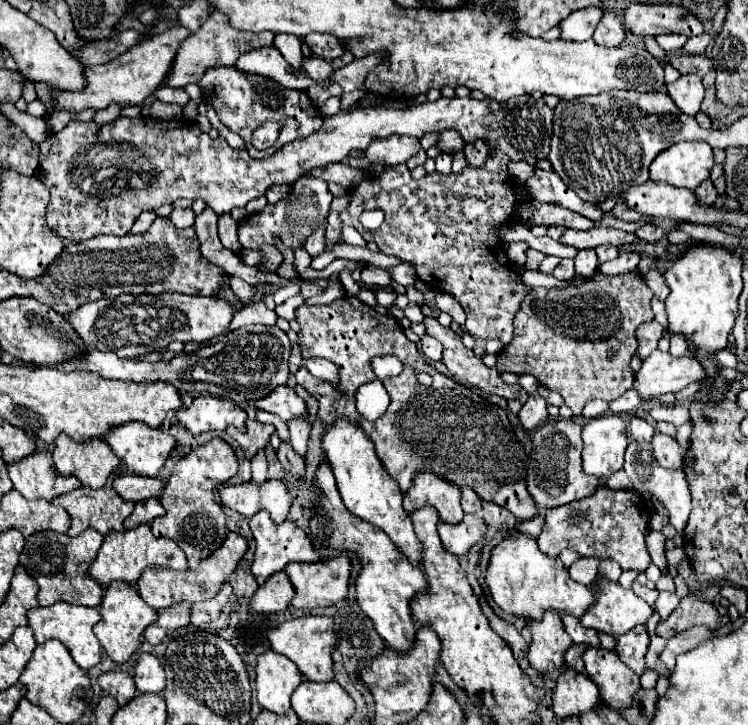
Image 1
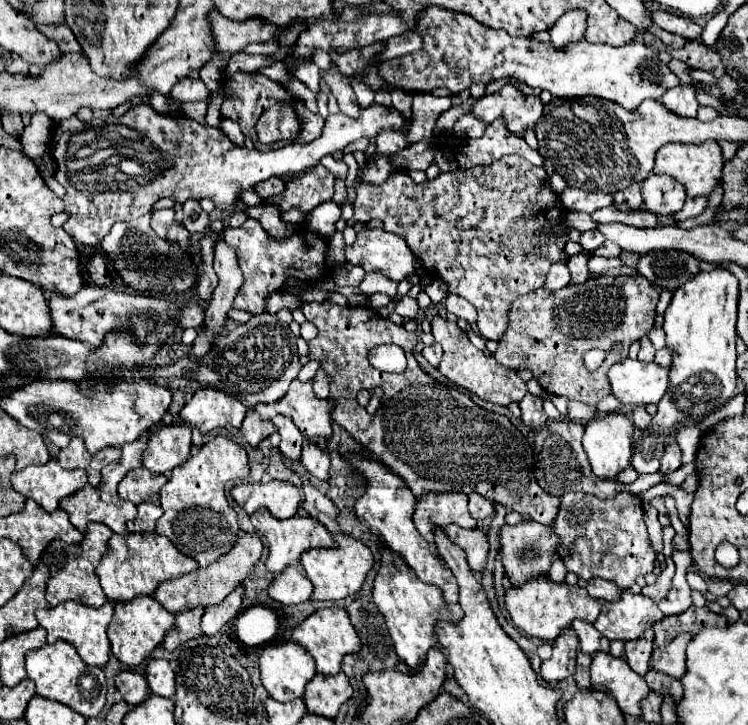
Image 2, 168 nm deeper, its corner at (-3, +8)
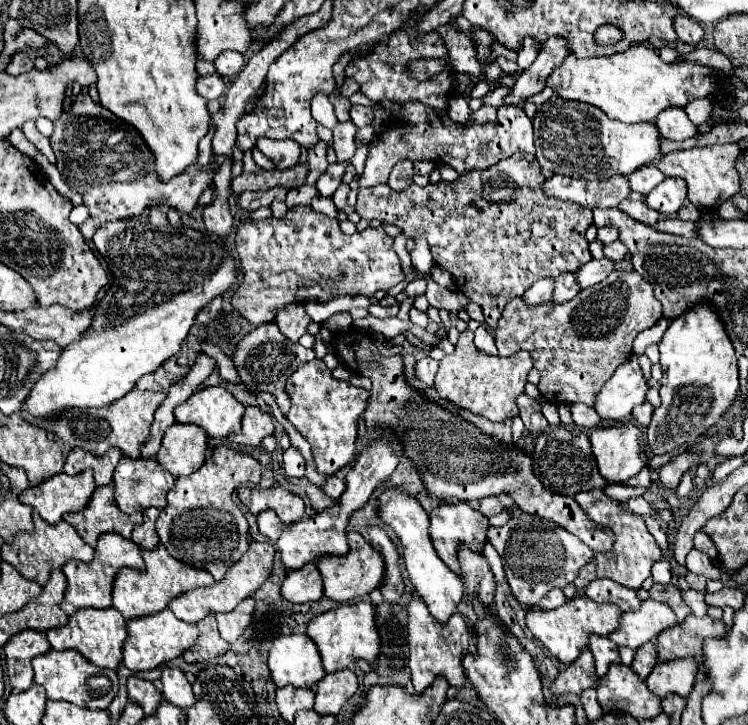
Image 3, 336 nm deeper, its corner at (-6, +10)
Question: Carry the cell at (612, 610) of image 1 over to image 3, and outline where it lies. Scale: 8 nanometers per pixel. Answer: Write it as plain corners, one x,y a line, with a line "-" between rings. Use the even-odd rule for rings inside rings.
647,600
641,604
637,612
625,612
621,616
621,628
609,634
609,640
613,640
617,646
627,646
631,650
637,650
645,642
657,638
663,630
675,624
677,624
675,612
669,606

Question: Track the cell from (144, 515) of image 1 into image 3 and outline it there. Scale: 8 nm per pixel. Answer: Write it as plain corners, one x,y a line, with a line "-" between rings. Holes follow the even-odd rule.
149,508
143,512
145,516
145,522
137,528
133,528
133,536
131,540
139,546
139,548
145,548
145,550
155,550
159,546
159,536
155,532
155,520
159,516
159,510
157,508

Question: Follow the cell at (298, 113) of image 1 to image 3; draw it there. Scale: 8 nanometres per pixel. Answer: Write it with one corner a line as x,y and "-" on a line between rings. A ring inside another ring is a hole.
317,142
317,146
313,146
307,152
307,164
309,164
309,176
307,176
307,184
315,184
317,178
325,172
327,168
327,144
325,142

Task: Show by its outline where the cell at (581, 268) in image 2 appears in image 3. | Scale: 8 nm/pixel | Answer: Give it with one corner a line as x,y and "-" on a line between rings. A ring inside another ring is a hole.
565,274
565,276
557,276
555,280
555,290
553,290
553,296
551,300
555,304
563,304
563,302
569,302
571,298
577,296
579,288
577,288
577,282
573,280
575,274

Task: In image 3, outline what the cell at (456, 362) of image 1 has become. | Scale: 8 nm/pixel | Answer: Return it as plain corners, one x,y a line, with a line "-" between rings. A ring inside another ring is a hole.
465,330
459,336
455,352
441,358
433,388
441,394
441,400
447,404
455,404
469,412
481,414
491,422
503,422
517,416
515,400
519,394
523,394
527,384
527,374
531,368
533,368
533,360
529,352
519,350
507,358
489,356
475,348
473,332

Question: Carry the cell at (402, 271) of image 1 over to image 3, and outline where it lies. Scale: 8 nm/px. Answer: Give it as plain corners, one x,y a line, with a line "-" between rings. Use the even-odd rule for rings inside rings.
297,206
295,210
289,210
281,220
249,220
239,226
235,244
241,260
241,270
245,274
243,282
231,298
231,304
251,324
273,322
285,304
305,300
327,302
341,294
363,294
371,298
377,290
389,290
405,278
401,260
393,250
393,238
387,236
383,228
365,228
363,232
347,236
340,230
338,220
315,212
311,206

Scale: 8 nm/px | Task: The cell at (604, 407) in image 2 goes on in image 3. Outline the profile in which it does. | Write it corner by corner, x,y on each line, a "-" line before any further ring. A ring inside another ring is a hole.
571,404
571,416
573,416
573,424
585,430
593,430
601,424
601,418
597,416
597,412
585,404

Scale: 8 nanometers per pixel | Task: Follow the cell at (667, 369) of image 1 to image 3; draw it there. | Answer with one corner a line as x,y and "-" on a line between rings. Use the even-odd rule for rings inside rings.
631,356
599,390
593,408
601,420
625,420
637,404
645,402
647,388
647,380
641,378
637,356

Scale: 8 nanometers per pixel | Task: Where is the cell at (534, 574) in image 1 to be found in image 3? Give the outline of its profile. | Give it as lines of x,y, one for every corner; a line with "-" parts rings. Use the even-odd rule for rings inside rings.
577,596
571,602
565,602
563,606
543,612
543,610
529,610
527,612
527,628
531,634
549,650
553,658
557,658
563,664
571,664
587,646
589,636
609,636
619,628
621,608
615,604
597,604
589,600
587,596

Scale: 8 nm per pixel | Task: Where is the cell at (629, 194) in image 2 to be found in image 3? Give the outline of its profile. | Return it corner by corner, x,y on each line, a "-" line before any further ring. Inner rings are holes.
653,162
651,164
645,164
645,166
641,166
641,168
637,168
635,172
629,174
631,190
641,192
643,196
647,196
663,180
665,180
665,176
659,172
659,168

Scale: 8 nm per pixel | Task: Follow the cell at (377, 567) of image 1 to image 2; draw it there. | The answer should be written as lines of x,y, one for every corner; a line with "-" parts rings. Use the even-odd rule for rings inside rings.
382,546
380,552
382,552
382,558
380,558
380,568
376,572
376,578
374,578
372,596
374,596
378,612
386,620
386,626
388,626
388,632
394,642
398,658
404,660
404,664
410,670
416,670
424,662
428,648
436,644
434,622
460,620
462,608
460,608
460,604
446,602
446,598
438,586
422,582
414,574
414,570
402,560
402,556
398,552
390,550
388,546

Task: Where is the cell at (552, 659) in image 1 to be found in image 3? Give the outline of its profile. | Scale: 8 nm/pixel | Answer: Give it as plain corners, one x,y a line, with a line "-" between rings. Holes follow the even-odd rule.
589,650
581,652
581,656
569,664
569,668
559,672
559,678
551,686
551,692
555,698
563,694
581,694
585,688
595,688
597,686
597,674
595,674
595,664
593,664
593,654

